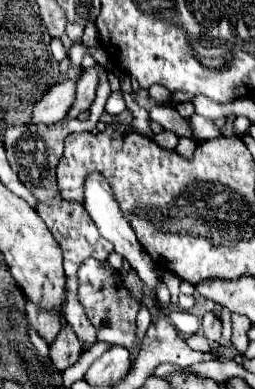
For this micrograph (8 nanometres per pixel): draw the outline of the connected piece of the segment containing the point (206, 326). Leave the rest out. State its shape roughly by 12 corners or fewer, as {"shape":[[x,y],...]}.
{"shape":[[214,312],[202,318],[202,332],[208,340],[218,342],[222,324]]}

